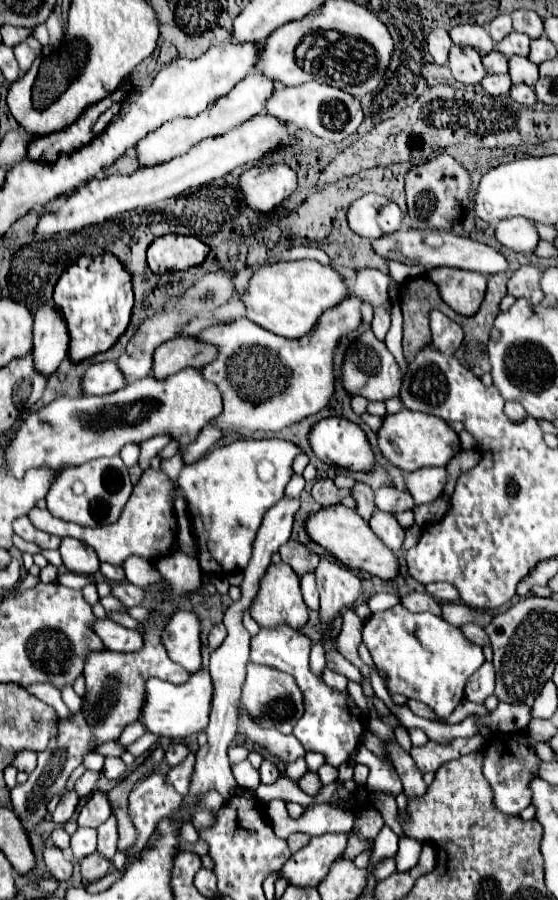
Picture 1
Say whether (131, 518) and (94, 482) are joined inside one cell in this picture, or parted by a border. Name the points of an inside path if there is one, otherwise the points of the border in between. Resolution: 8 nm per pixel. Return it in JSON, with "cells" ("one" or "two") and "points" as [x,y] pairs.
{"cells":"two","points":[[82,526],[100,528],[101,526],[117,522],[127,502],[129,502],[134,484]]}

